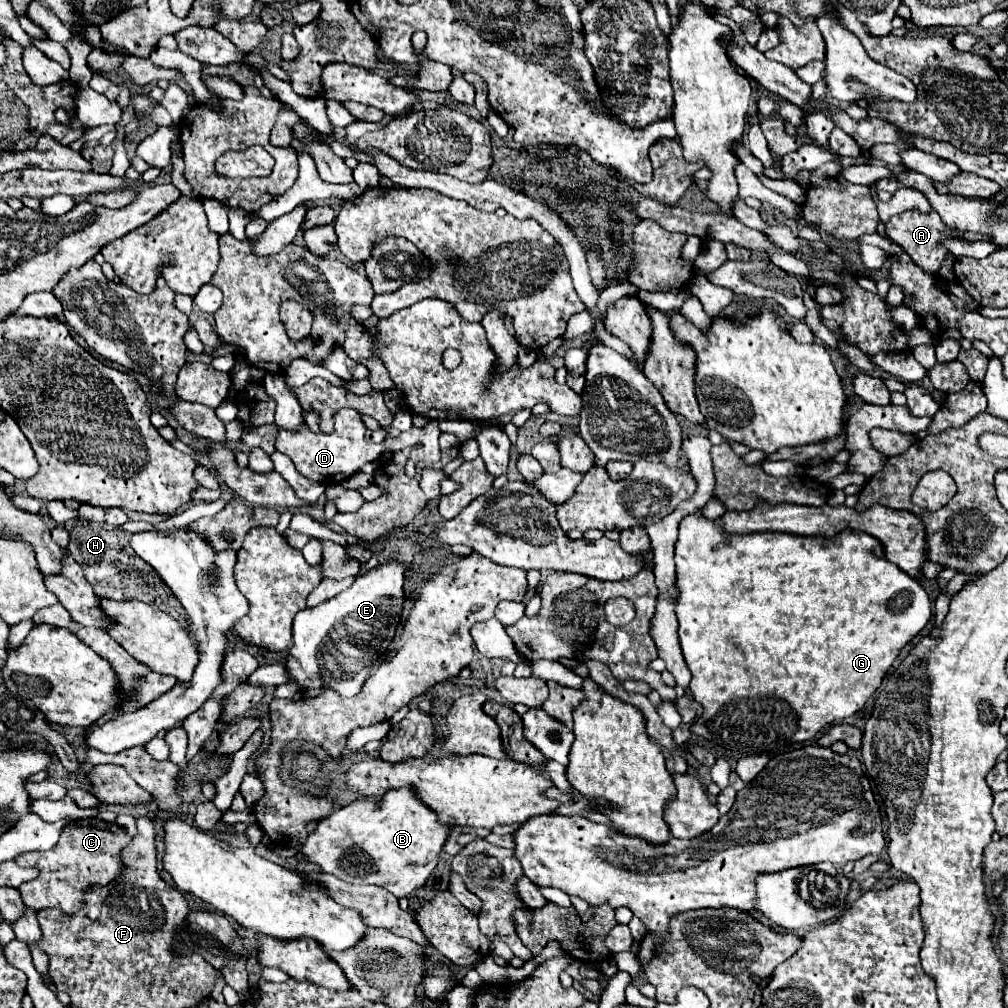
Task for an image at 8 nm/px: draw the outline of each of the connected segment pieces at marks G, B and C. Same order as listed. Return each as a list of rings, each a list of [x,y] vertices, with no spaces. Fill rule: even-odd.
[[[694,512],[680,522],[680,536],[676,544],[676,586],[680,590],[676,602],[676,616],[680,622],[678,636],[684,652],[684,660],[692,672],[690,690],[696,702],[704,706],[704,714],[694,722],[692,734],[706,740],[718,740],[724,744],[724,758],[734,766],[742,756],[750,754],[778,754],[786,744],[814,740],[816,734],[828,724],[856,714],[868,698],[878,690],[884,674],[890,670],[900,650],[918,636],[930,622],[932,606],[926,590],[918,580],[902,572],[896,564],[888,562],[882,544],[864,532],[844,530],[832,538],[826,536],[796,536],[786,532],[752,532],[752,534],[728,534],[718,522],[708,520],[702,512]]]
[[[400,788],[386,792],[382,804],[356,798],[348,806],[334,810],[328,818],[318,822],[316,830],[302,844],[300,854],[344,882],[376,884],[396,898],[406,898],[410,892],[424,886],[430,872],[436,868],[448,834],[450,828],[436,824],[434,812],[430,812],[410,788]]]
[[[98,818],[74,820],[62,830],[60,840],[54,848],[46,852],[26,852],[16,858],[18,864],[38,870],[38,878],[22,884],[22,888],[18,890],[22,898],[30,898],[32,910],[64,908],[64,912],[78,912],[78,908],[82,906],[82,892],[90,884],[108,884],[118,878],[118,872],[122,870],[120,850],[126,848],[130,840],[132,838],[128,836],[128,832],[118,824],[110,824]]]

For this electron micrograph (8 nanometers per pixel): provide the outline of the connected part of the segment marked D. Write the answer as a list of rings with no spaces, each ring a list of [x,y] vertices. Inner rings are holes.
[[[342,408],[334,414],[334,430],[330,434],[312,432],[306,424],[300,424],[296,430],[278,426],[276,450],[286,454],[302,476],[312,478],[326,486],[338,484],[338,482],[350,478],[354,472],[358,472],[362,464],[372,462],[382,454],[382,446],[366,442],[364,432],[366,432],[366,426],[360,420],[360,414],[352,408]]]

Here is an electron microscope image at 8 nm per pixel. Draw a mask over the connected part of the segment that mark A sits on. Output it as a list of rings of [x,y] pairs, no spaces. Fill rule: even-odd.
[[[908,210],[908,212],[902,212],[898,216],[892,216],[888,222],[886,222],[886,234],[904,248],[904,252],[928,274],[938,274],[940,272],[940,266],[942,262],[946,260],[948,256],[948,250],[942,248],[942,242],[944,240],[950,240],[950,238],[958,238],[958,240],[966,240],[962,236],[958,236],[958,230],[954,228],[948,228],[936,210],[930,210],[928,214],[922,214],[918,210]]]

